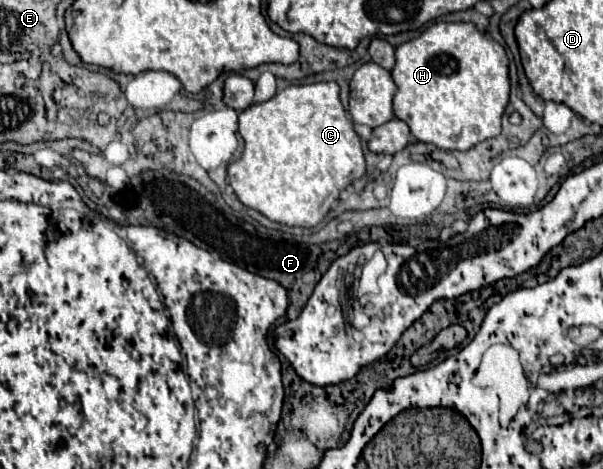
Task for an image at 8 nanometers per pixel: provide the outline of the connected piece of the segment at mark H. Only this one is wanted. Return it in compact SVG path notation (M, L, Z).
M436 23L420 37L396 47L392 77L398 85L394 95L394 115L408 123L412 135L422 143L432 143L444 151L466 151L502 131L502 115L510 99L508 57L500 43L478 31L474 23Z

